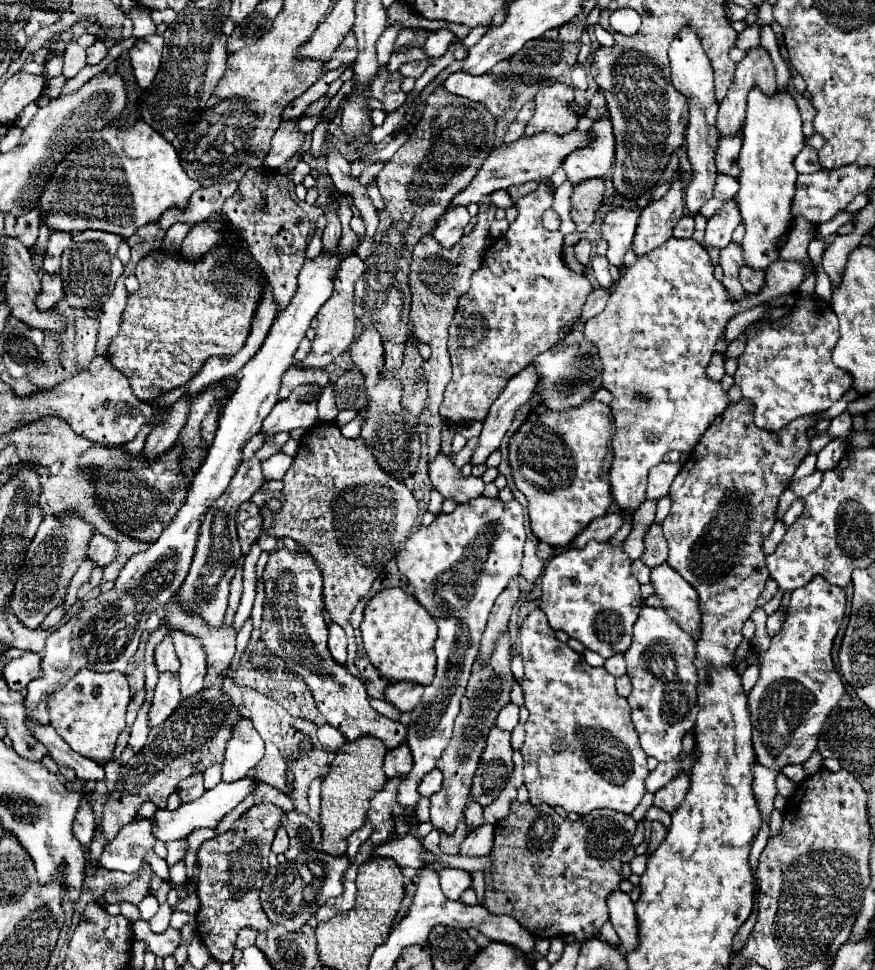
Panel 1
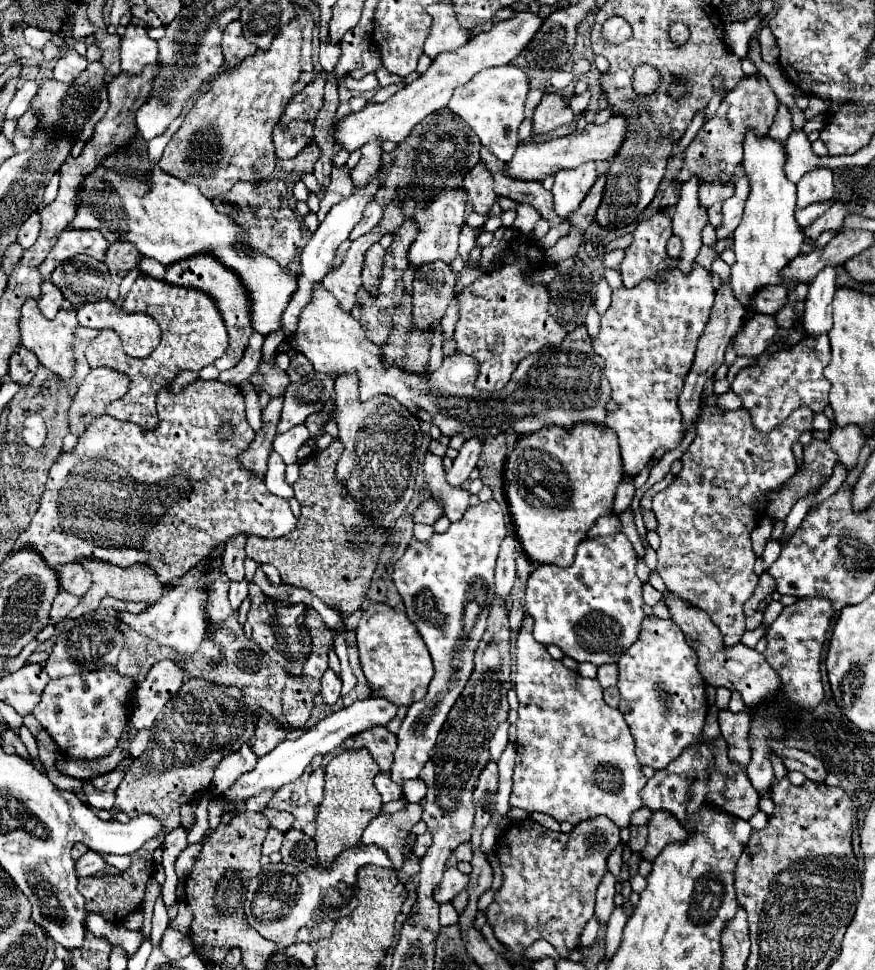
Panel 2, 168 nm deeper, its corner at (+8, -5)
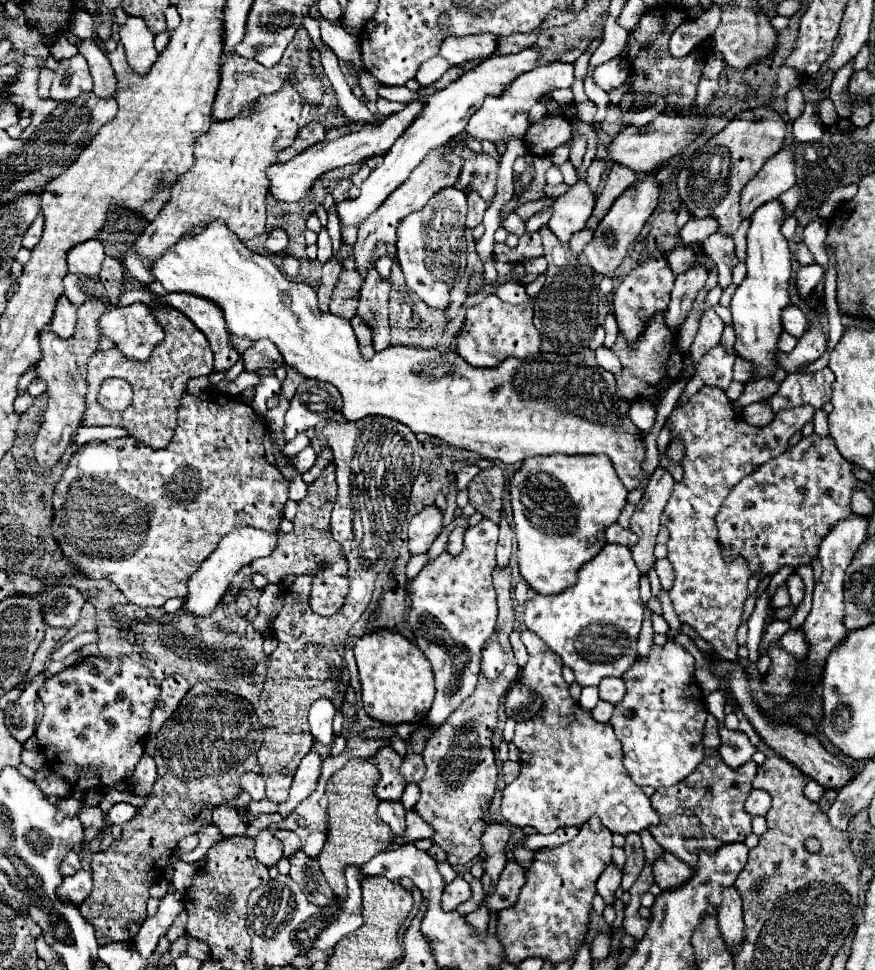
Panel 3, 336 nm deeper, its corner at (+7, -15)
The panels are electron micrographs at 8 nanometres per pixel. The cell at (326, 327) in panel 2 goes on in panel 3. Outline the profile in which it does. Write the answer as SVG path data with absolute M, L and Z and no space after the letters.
M212 220L198 234L182 236L174 248L168 248L158 260L154 260L150 270L166 292L190 292L214 300L222 308L228 330L234 332L234 336L250 340L268 338L284 356L286 366L306 378L334 384L342 394L342 414L346 420L354 422L374 414L388 416L406 424L414 434L428 434L452 448L466 448L492 462L500 460L506 464L522 462L526 456L548 456L556 452L606 454L628 490L634 490L642 480L642 434L628 418L630 404L616 396L614 376L596 362L590 348L570 356L540 352L538 356L522 360L508 358L498 368L472 368L456 352L412 346L390 346L366 360L360 354L360 346L348 318L322 312L318 306L318 294L310 284L288 280L268 256L248 248L220 220Z

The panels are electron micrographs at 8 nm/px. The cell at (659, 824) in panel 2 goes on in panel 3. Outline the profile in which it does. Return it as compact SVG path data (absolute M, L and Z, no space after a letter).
M664 852L662 856L658 856L658 860L654 860L652 874L660 890L668 890L676 888L678 884L684 884L690 878L690 874L694 874L694 870L674 854Z

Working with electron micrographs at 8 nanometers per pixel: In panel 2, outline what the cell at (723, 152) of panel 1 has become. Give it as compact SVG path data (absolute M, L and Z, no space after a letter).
M717 182L699 186L699 206L701 208L711 208L715 202L725 202L731 196L733 196L733 182L729 182L729 186L717 186Z

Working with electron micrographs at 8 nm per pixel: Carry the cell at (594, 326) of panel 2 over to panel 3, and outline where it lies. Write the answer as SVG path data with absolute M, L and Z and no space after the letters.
M600 346L600 348L596 348L596 360L608 370L608 372L612 372L612 374L620 374L620 360L606 348L606 346Z

